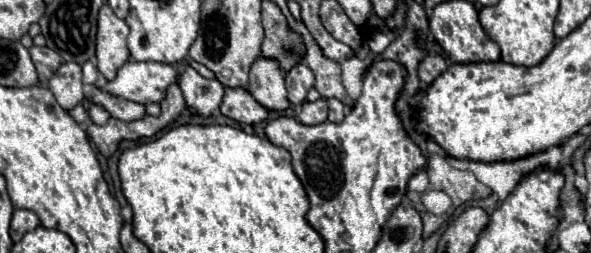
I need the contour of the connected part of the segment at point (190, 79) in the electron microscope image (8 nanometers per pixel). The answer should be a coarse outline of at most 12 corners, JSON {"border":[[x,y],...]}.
{"border":[[190,66],[180,74],[186,108],[212,116],[224,98],[218,80]]}

